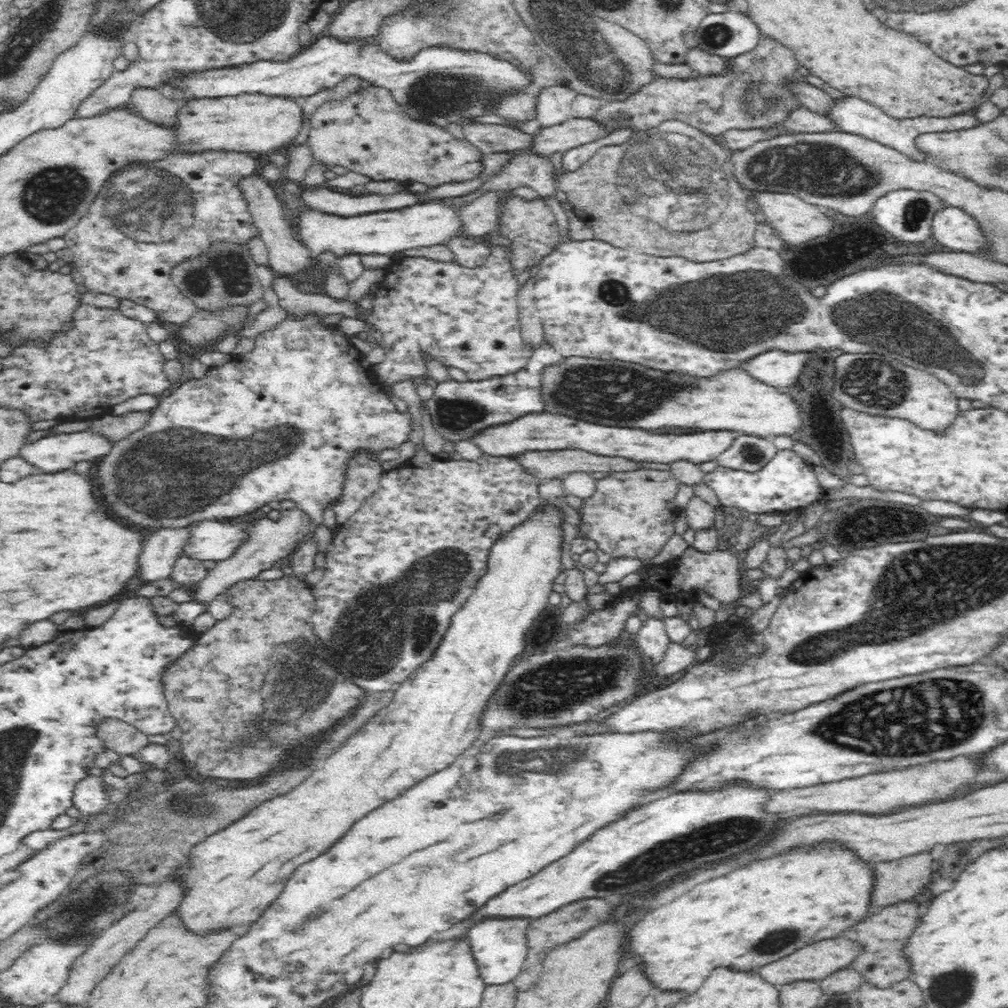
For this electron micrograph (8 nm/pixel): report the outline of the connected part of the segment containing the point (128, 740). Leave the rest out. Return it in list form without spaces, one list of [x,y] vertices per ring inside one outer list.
[[[105,717],[93,725],[96,738],[104,749],[114,753],[136,756],[145,746],[148,746],[148,735],[117,718]]]

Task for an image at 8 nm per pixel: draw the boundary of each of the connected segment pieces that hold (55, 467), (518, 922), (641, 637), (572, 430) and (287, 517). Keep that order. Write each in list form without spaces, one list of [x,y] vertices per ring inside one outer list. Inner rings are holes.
[[[84,430],[48,435],[32,443],[26,443],[21,448],[19,456],[29,466],[32,466],[35,472],[50,474],[64,469],[73,469],[77,462],[83,460],[94,461],[97,457],[105,457],[112,450],[112,445],[102,435],[96,435],[92,431]]]
[[[484,919],[468,930],[468,948],[485,987],[503,987],[520,974],[527,957],[526,931],[529,924],[528,919]]]
[[[648,617],[648,619],[642,623],[634,639],[638,642],[638,648],[640,648],[654,664],[667,660],[664,655],[669,649],[671,640],[667,635],[664,620]]]
[[[544,413],[526,415],[507,426],[492,427],[484,431],[474,443],[486,454],[493,457],[513,457],[526,451],[559,451],[580,449],[595,455],[607,457],[622,457],[637,463],[663,462],[670,464],[676,460],[689,460],[694,464],[702,464],[716,460],[729,446],[739,433],[697,432],[692,434],[651,433],[642,429],[618,428],[594,424],[570,418],[569,416]]]
[[[300,508],[280,511],[278,520],[270,520],[268,517],[254,520],[252,538],[248,544],[226,560],[215,562],[214,568],[210,569],[206,578],[198,583],[198,588],[193,592],[193,598],[199,603],[208,603],[219,594],[225,593],[230,587],[238,582],[255,579],[260,573],[272,568],[276,562],[287,562],[292,553],[298,548],[298,543],[311,530],[311,518]]]

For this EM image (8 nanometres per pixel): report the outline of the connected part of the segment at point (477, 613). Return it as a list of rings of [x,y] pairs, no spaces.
[[[547,507],[540,511],[537,508],[526,524],[499,540],[487,560],[488,574],[476,584],[476,592],[472,594],[472,600],[464,604],[462,612],[456,612],[456,620],[452,620],[452,628],[448,628],[448,636],[444,636],[434,660],[428,660],[416,676],[410,676],[400,684],[392,704],[382,708],[352,740],[348,740],[348,744],[344,744],[344,748],[338,748],[328,756],[322,768],[292,792],[277,794],[262,802],[245,817],[192,847],[184,864],[177,865],[166,878],[181,888],[176,914],[190,932],[206,936],[216,930],[254,922],[256,916],[276,900],[286,880],[302,862],[326,852],[352,828],[352,824],[388,801],[400,798],[420,781],[450,767],[467,748],[482,739],[476,722],[480,720],[480,708],[492,694],[492,688],[500,684],[512,662],[525,650],[526,630],[549,604],[552,585],[561,579],[563,523],[558,510]]]

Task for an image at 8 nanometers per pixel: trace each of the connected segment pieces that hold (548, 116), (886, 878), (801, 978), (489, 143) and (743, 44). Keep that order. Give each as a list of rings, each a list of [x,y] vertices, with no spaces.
[[[562,84],[543,88],[536,102],[536,119],[540,126],[556,126],[570,120],[576,96],[574,89]]]
[[[923,852],[895,861],[871,864],[872,890],[869,907],[871,913],[888,905],[912,901],[913,896],[920,894],[920,890],[931,881],[936,867],[935,861],[936,858],[930,852]]]
[[[832,938],[832,940],[822,940],[816,944],[810,944],[806,948],[800,948],[796,952],[792,952],[792,956],[786,956],[782,960],[775,960],[758,968],[756,974],[765,983],[772,984],[774,988],[783,987],[784,985],[794,984],[796,982],[818,982],[826,978],[829,974],[837,970],[848,967],[861,952],[860,943],[848,940],[848,938]]]
[[[470,123],[463,126],[465,139],[482,153],[528,149],[532,135],[506,124]]]
[[[726,10],[707,14],[695,38],[700,51],[730,60],[754,50],[761,34],[748,14]]]

